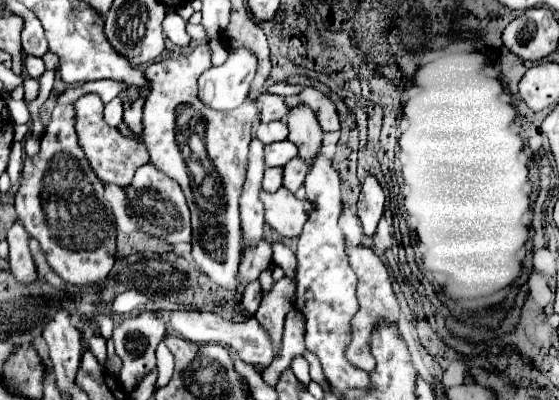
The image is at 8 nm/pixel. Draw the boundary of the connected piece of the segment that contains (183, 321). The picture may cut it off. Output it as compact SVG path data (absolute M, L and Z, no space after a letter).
M156 311L160 319L170 323L172 331L182 335L188 341L194 343L230 343L232 347L238 349L238 355L246 363L260 363L260 365L270 365L274 359L274 349L270 343L270 335L266 335L266 329L258 323L256 317L248 317L240 323L226 321L218 313L206 313L206 311Z

